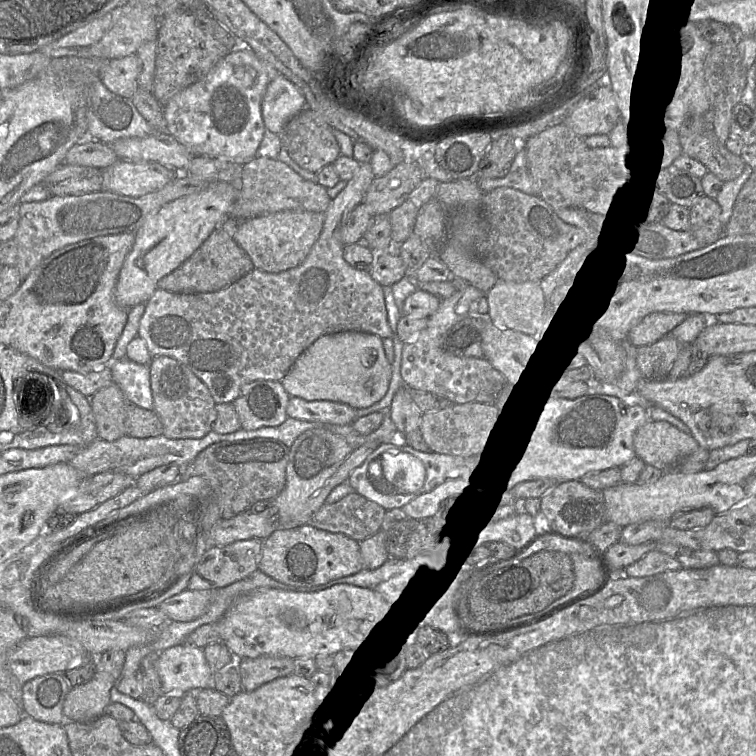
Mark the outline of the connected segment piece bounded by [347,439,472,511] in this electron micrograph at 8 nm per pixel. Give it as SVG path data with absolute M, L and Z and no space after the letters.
M398 439L378 445L365 461L351 472L347 482L354 491L387 511L401 510L416 497L430 492L447 480L460 477L467 471L471 456L422 452Z

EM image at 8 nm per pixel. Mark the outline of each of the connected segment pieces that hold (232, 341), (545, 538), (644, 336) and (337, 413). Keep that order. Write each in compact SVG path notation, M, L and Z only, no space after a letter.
M360 163L359 169L347 182L345 188L342 189L342 191L334 199L331 200L329 207L324 212L325 219L322 232L318 240L312 247L307 258L299 266L279 273L268 273L263 270L254 268L251 272L249 272L230 286L209 293L183 294L173 293L165 289L158 288L154 295L145 303L145 311L140 320L138 331L138 335L146 341L148 350L152 357L154 358L157 356L168 356L176 359L178 362L189 368L208 387L216 404L233 403L235 399L240 395L242 387L248 383L258 380L281 381L289 372L296 359L321 336L344 331L360 331L377 335L382 339L392 339L394 333L388 323L383 287L371 277L369 271L353 268L345 261L343 256L344 244L341 240L341 232L347 222L350 213L360 203L362 203L365 194L374 178L375 175L373 173L371 164Z
M553 532L537 535L526 550L509 560L504 560L502 563L512 566L541 551L557 551L566 554L573 554L577 550L584 552L587 551L586 547L591 547L591 544L589 542L583 542L583 540L586 539L567 538Z
M672 312L648 314L630 329L626 340L636 347L652 344L670 334L687 315Z
M290 397L286 411L288 417L326 425L349 425L357 418L357 410L347 404L328 400L308 401L299 397Z

